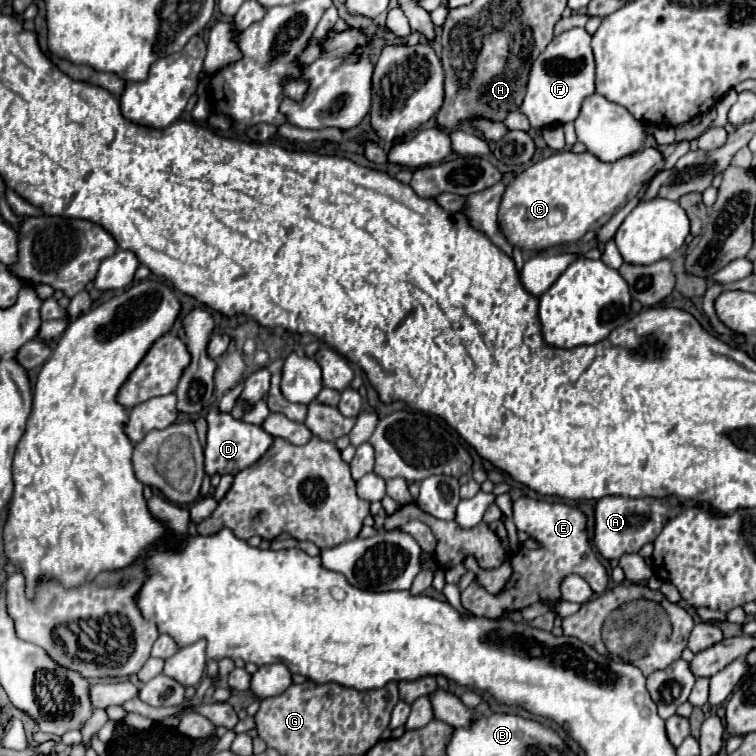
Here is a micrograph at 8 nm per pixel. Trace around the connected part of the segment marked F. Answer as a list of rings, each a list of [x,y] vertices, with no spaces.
[[[572,28],[562,32],[532,64],[528,90],[520,112],[530,118],[534,128],[572,122],[580,112],[582,100],[594,94],[594,56],[590,40],[592,36],[586,32],[586,28]]]

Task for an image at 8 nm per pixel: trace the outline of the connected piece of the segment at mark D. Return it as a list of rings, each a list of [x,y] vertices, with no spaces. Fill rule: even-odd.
[[[218,406],[208,410],[206,422],[208,422],[208,434],[206,434],[206,448],[204,448],[204,472],[208,476],[238,474],[240,470],[256,464],[272,444],[272,436],[264,432],[260,426],[236,420],[228,412],[222,412]]]

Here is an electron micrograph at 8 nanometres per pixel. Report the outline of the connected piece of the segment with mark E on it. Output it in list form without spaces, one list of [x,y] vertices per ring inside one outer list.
[[[520,498],[514,502],[514,524],[520,532],[528,532],[534,540],[542,542],[542,550],[526,550],[516,552],[512,556],[514,574],[502,588],[498,596],[488,594],[482,586],[472,582],[462,592],[462,606],[470,610],[474,616],[480,618],[500,618],[510,610],[522,610],[538,600],[544,602],[558,602],[560,600],[560,582],[566,574],[582,576],[596,594],[602,594],[608,584],[608,574],[600,560],[596,558],[594,550],[590,548],[586,536],[586,516],[566,504],[550,504],[544,500],[534,498]]]

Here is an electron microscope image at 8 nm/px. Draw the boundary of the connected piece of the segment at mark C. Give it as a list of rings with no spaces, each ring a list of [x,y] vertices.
[[[656,146],[636,150],[636,154],[628,154],[628,158],[616,162],[600,162],[600,158],[588,150],[580,154],[572,150],[556,152],[520,172],[516,180],[508,184],[498,210],[500,230],[510,244],[532,252],[576,242],[588,230],[604,226],[664,164],[666,158]]]

